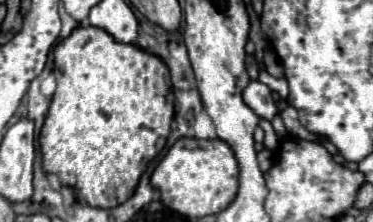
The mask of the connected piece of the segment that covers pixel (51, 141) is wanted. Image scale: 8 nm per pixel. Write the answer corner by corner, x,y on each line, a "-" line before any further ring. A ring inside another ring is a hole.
79,26
61,40
53,50
57,90
53,94
43,132
39,136
45,172
59,176
63,186
71,186
77,198
91,206
117,206
133,194
139,176
149,160
163,150
171,132
175,114
175,96
171,90
171,74
167,64
155,54
141,50
135,44
117,42
109,32
95,26

